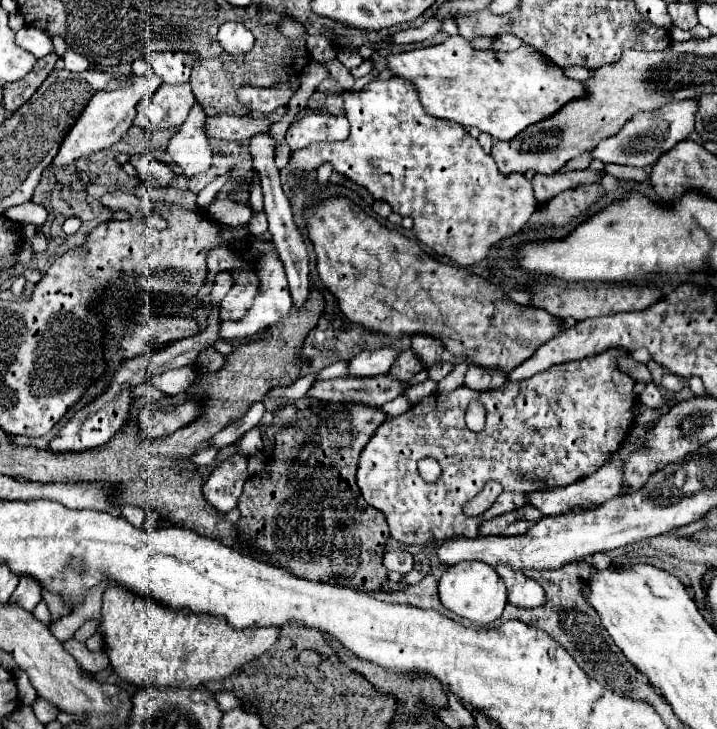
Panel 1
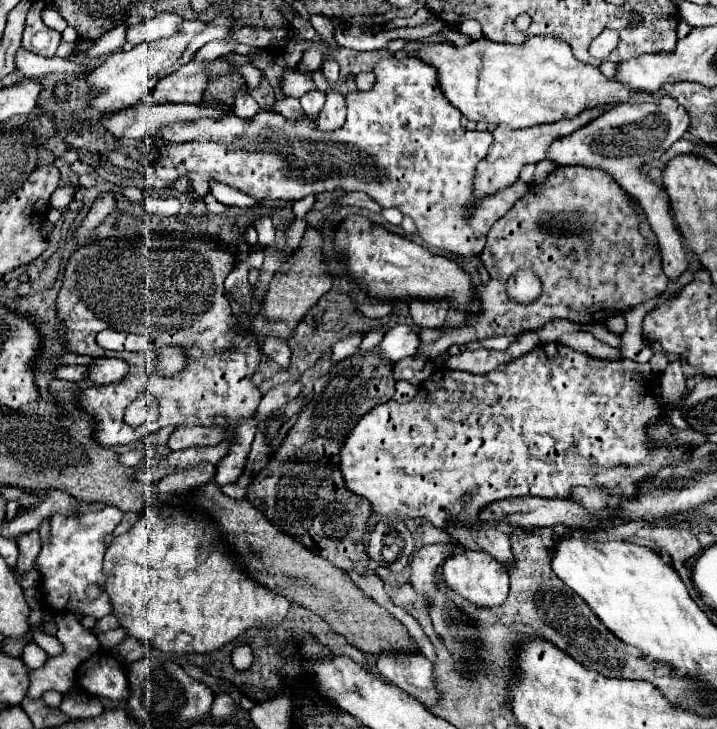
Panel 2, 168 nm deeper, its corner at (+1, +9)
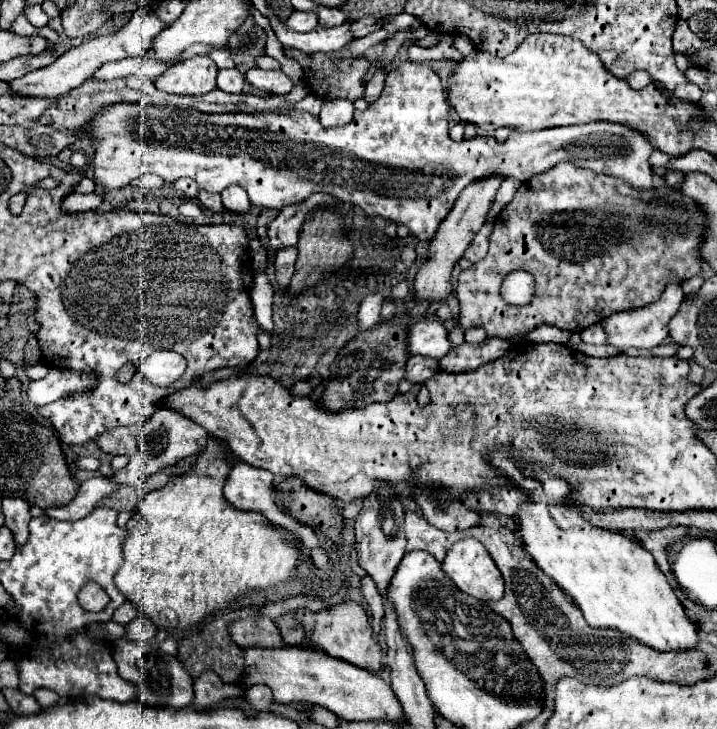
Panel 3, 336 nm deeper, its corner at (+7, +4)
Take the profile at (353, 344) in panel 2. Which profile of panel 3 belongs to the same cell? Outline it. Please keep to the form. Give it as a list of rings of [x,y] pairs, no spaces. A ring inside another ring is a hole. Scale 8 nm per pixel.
[[[370,293],[370,295],[366,295],[366,297],[362,299],[360,311],[358,311],[358,319],[362,319],[362,321],[360,321],[360,331],[372,329],[372,325],[380,321],[382,303],[384,303],[384,297],[382,297],[380,293]]]

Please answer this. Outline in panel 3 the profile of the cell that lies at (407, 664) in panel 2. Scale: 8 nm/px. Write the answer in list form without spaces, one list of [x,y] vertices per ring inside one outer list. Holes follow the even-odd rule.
[[[342,601],[334,607],[330,607],[326,611],[318,611],[318,613],[312,613],[304,607],[300,607],[294,613],[276,619],[276,625],[278,625],[282,641],[286,645],[296,645],[296,643],[310,645],[314,649],[320,649],[320,651],[332,655],[332,657],[338,657],[352,665],[368,669],[372,673],[382,673],[380,663],[378,663],[378,661],[382,661],[380,645],[374,641],[366,613],[356,601]],[[308,621],[314,621],[314,623],[308,627]]]

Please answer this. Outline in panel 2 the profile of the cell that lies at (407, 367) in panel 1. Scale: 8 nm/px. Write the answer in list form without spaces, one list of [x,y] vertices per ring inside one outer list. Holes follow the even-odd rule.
[[[560,166],[556,168],[544,184],[530,184],[528,194],[524,194],[514,208],[500,218],[488,232],[486,246],[480,254],[486,270],[490,272],[490,282],[476,288],[484,312],[468,320],[468,324],[452,330],[420,330],[418,358],[442,356],[454,344],[466,344],[472,340],[486,340],[492,336],[520,334],[526,330],[536,330],[554,318],[566,318],[578,324],[602,324],[606,318],[624,314],[626,310],[642,304],[666,290],[668,276],[662,272],[660,252],[646,244],[638,232],[638,214],[630,206],[628,214],[628,194],[614,182],[614,178],[596,168],[586,166]],[[516,270],[532,270],[542,282],[542,294],[530,304],[512,302],[506,294],[506,282]]]

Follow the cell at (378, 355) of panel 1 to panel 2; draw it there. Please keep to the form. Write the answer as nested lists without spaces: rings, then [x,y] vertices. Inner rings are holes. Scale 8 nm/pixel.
[[[396,326],[388,330],[378,344],[378,354],[382,360],[396,362],[406,356],[414,356],[418,344],[418,332],[408,326]]]

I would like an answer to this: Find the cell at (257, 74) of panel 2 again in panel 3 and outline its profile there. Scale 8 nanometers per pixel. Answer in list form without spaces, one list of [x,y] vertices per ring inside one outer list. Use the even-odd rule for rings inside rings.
[[[196,55],[188,61],[172,65],[166,73],[162,73],[154,81],[154,85],[156,89],[166,93],[204,95],[216,89],[216,75],[218,75],[216,63],[208,55],[204,57]]]

